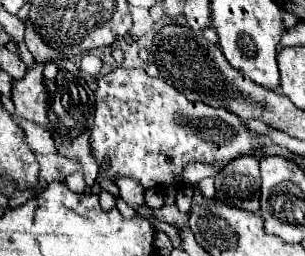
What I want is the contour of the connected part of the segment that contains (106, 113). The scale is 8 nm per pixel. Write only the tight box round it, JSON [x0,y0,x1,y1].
[90,67,264,193]

